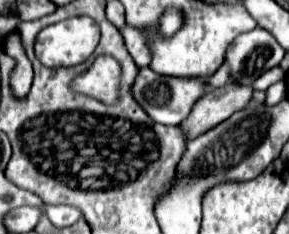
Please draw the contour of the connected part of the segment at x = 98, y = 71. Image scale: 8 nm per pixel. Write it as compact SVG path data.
M98 56L88 70L78 74L72 82L72 90L84 96L92 96L104 104L118 104L120 98L122 66L112 56Z

